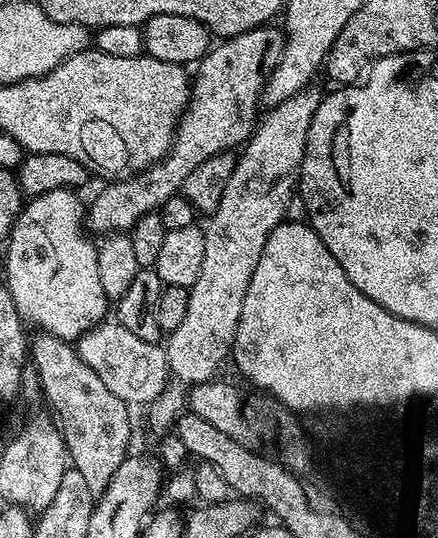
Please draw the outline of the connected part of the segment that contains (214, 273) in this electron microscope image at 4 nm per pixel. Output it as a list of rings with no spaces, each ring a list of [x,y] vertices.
[[[304,88],[299,94],[270,107],[269,113],[260,117],[253,135],[240,149],[235,170],[231,178],[227,178],[223,198],[219,198],[219,206],[206,219],[209,221],[204,221],[202,273],[189,289],[187,315],[182,325],[168,335],[169,342],[165,344],[172,382],[145,410],[155,434],[170,431],[176,425],[188,407],[187,388],[210,381],[223,360],[232,353],[247,286],[271,230],[286,219],[288,204],[299,184],[307,134],[322,97],[315,88]]]

